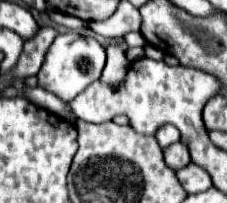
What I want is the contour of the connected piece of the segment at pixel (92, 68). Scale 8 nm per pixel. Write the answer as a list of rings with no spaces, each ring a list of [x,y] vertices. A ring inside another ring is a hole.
[[[59,33],[45,53],[43,65],[37,73],[39,87],[55,93],[63,101],[73,101],[81,91],[85,91],[93,81],[101,77],[105,67],[105,47],[101,47],[93,37],[83,37],[79,33]]]

